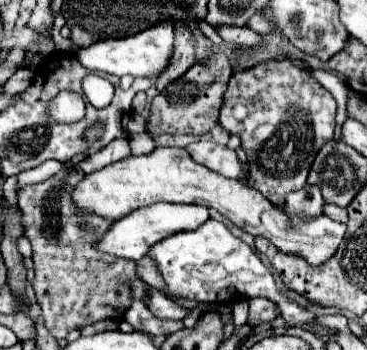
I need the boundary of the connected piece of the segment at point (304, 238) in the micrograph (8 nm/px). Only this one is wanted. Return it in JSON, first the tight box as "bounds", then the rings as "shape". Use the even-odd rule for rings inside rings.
{"bounds":[72,148,346,266],"shape":[[[156,148],[146,156],[130,156],[120,162],[114,162],[98,172],[86,174],[86,178],[72,192],[76,206],[92,210],[104,218],[122,218],[130,210],[144,208],[156,202],[174,202],[174,204],[200,204],[206,208],[218,210],[234,226],[248,232],[250,236],[268,238],[278,250],[304,258],[312,266],[334,256],[346,224],[334,222],[328,216],[316,216],[312,220],[300,220],[298,224],[286,212],[286,206],[276,206],[266,202],[266,196],[240,180],[224,178],[210,168],[194,162],[194,158],[184,148]]]}

